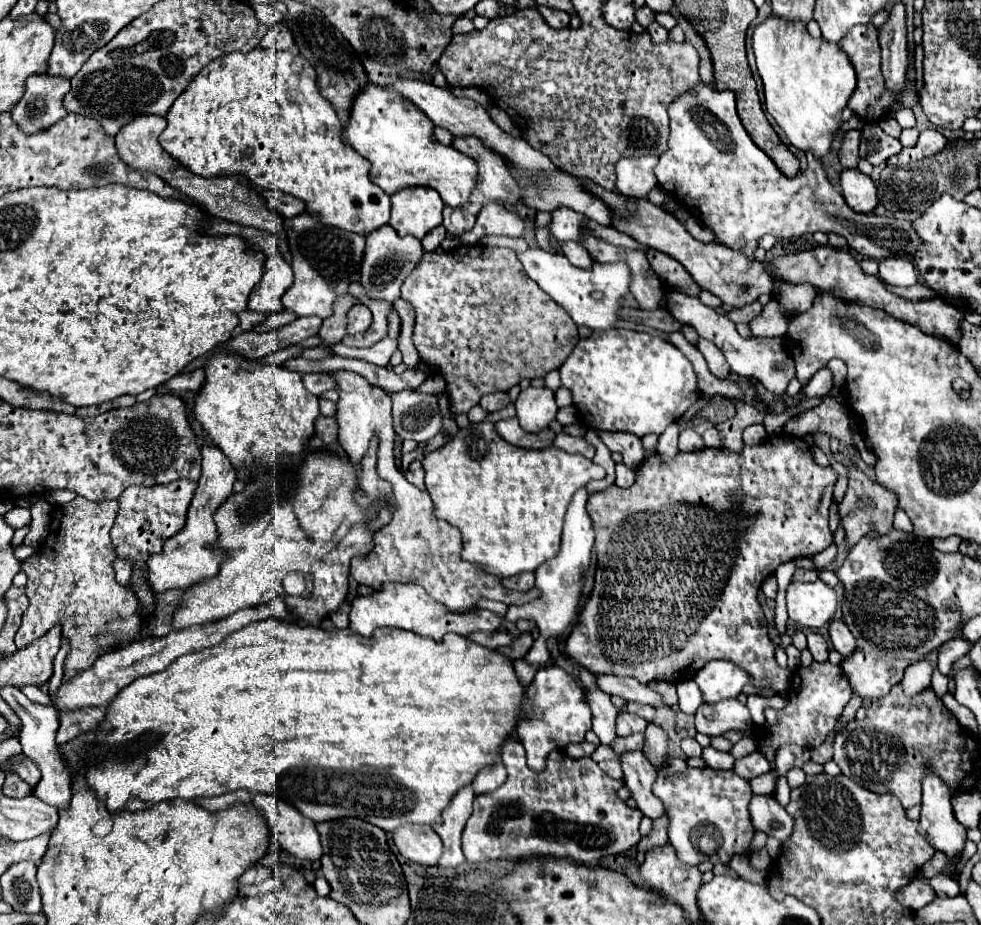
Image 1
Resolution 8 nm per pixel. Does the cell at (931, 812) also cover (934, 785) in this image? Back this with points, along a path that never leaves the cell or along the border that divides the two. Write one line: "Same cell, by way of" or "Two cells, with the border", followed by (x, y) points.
Same cell, by way of (937, 794)

